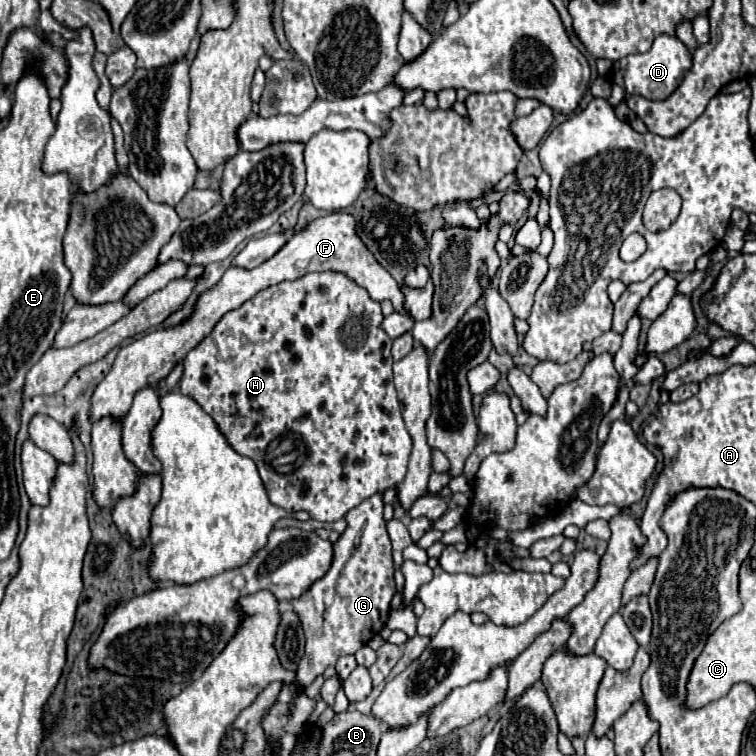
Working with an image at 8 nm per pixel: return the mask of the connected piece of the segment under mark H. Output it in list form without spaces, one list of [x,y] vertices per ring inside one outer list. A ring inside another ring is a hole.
[[[325,271],[325,273],[307,273],[305,277],[299,277],[297,281],[283,281],[277,285],[271,285],[263,291],[259,291],[255,297],[245,301],[241,307],[225,313],[213,327],[213,331],[197,345],[193,347],[183,365],[185,373],[179,383],[179,391],[191,399],[195,399],[203,411],[211,415],[217,429],[223,433],[227,443],[239,453],[255,461],[261,481],[267,489],[267,495],[271,503],[283,507],[287,513],[305,509],[311,513],[317,521],[339,521],[343,519],[353,507],[357,507],[361,501],[369,499],[375,493],[383,493],[389,487],[395,487],[405,479],[407,471],[407,457],[413,447],[413,439],[405,427],[401,403],[393,385],[393,357],[391,357],[391,337],[381,329],[383,313],[375,299],[369,297],[365,289],[361,289],[357,283],[349,281],[341,273]],[[295,453],[295,461],[281,463],[279,457]]]

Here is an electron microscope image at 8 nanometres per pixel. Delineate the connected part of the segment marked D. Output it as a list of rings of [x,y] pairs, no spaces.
[[[661,35],[655,39],[653,47],[647,53],[629,55],[615,61],[609,77],[611,77],[611,83],[619,85],[625,91],[625,99],[633,95],[641,95],[649,101],[663,101],[681,85],[689,67],[691,67],[691,53],[687,51],[687,47],[677,37]]]

